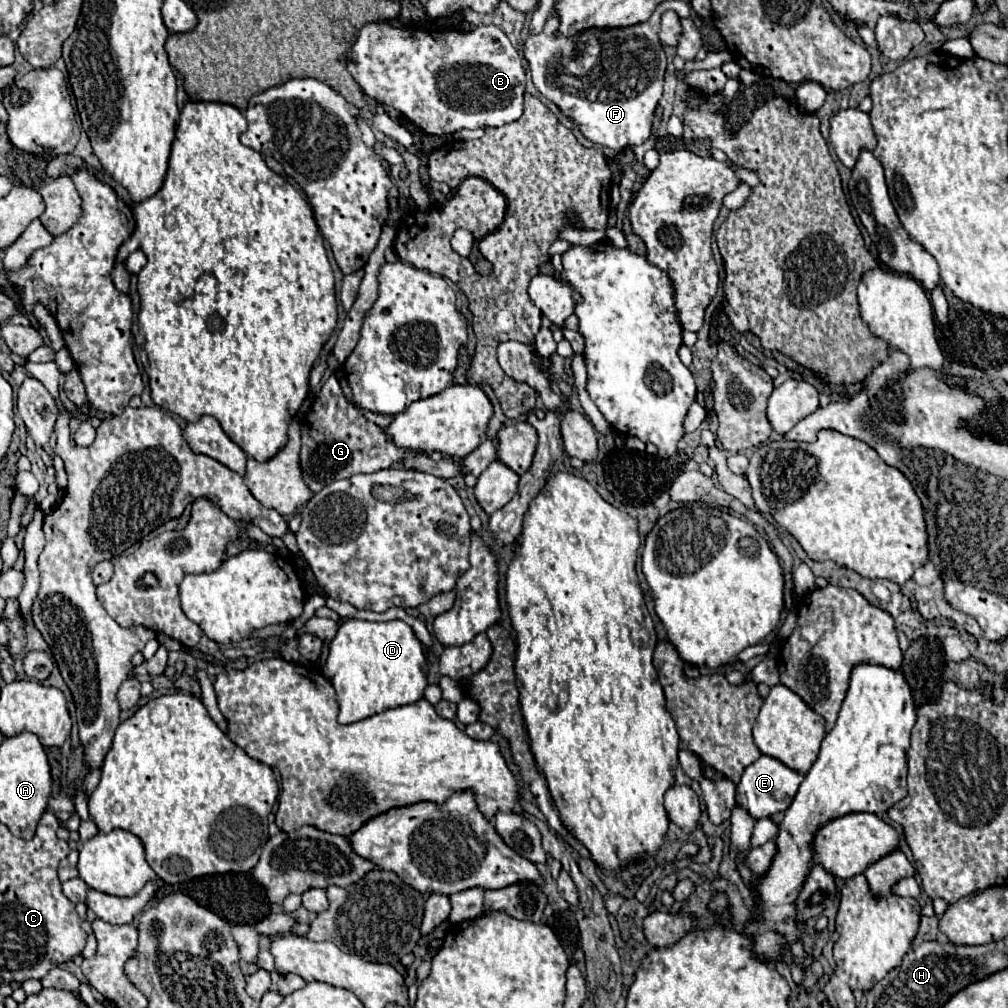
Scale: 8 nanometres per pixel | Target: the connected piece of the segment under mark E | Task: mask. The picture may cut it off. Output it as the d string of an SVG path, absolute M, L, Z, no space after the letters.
M762 755L760 759L756 759L752 765L748 765L736 785L736 803L740 807L744 807L754 819L762 819L762 817L772 817L774 813L782 813L784 809L788 809L792 797L796 795L796 789L800 787L800 781L804 777L792 769L788 769L784 763L780 763L774 757Z

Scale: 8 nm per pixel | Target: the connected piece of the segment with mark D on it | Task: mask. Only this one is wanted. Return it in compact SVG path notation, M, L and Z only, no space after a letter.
M346 619L330 643L324 673L338 695L338 723L356 723L392 707L422 699L426 681L426 657L422 643L404 621L360 621Z

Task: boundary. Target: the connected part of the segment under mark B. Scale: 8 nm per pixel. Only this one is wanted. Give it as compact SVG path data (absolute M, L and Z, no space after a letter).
M368 23L360 29L360 37L348 53L348 71L368 97L404 113L430 135L448 135L460 129L500 127L522 115L522 101L526 93L522 57L496 25L480 25L468 33L426 33L398 29L390 23Z

